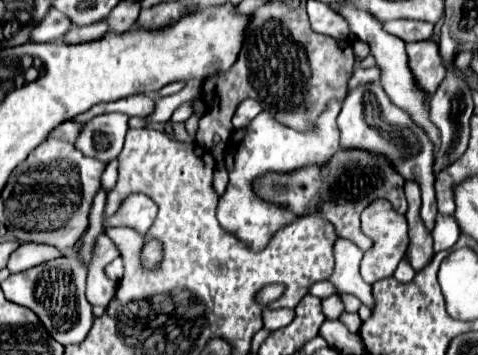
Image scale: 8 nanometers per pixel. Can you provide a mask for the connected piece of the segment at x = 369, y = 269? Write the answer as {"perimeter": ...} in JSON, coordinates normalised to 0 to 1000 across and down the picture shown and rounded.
{"perimeter":[[[785,563],[755,603],[755,637],[759,637],[759,654],[780,676],[780,693],[764,710],[764,721],[755,732],[755,783],[768,800],[780,800],[785,789],[801,789],[801,783],[822,777],[831,744],[843,732],[847,704],[856,693],[847,608],[831,603],[810,563]]]}

